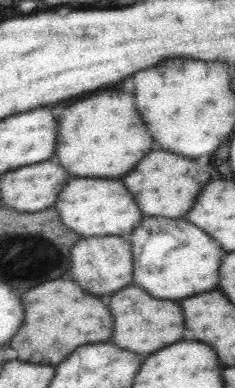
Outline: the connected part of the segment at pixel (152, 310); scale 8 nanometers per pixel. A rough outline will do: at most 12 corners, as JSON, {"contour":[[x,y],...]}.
{"contour":[[134,284],[108,301],[110,342],[149,355],[180,341],[176,301]]}

